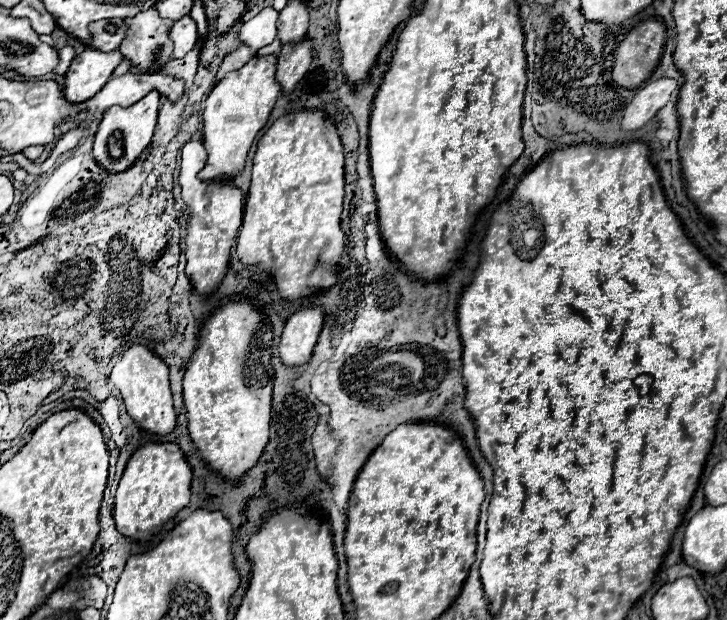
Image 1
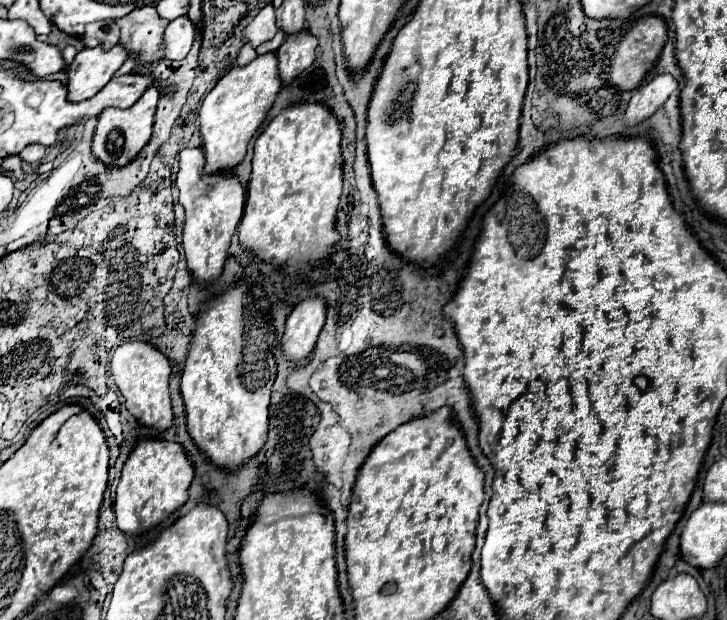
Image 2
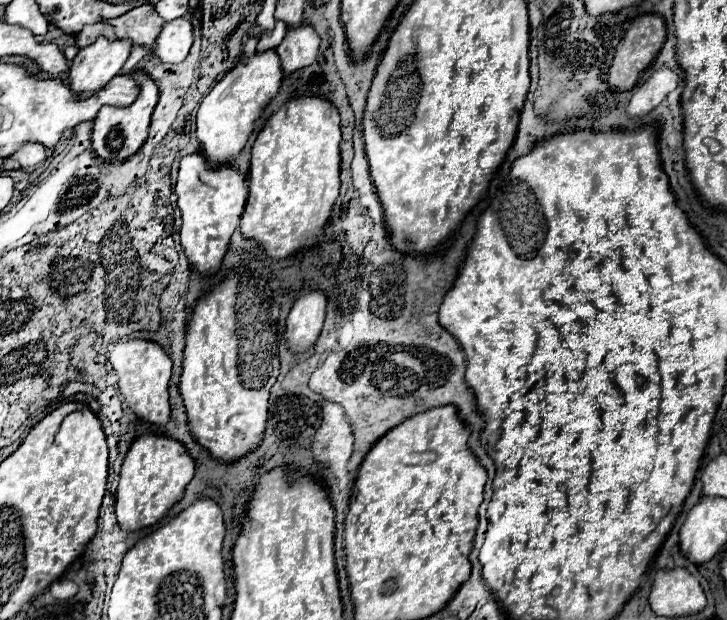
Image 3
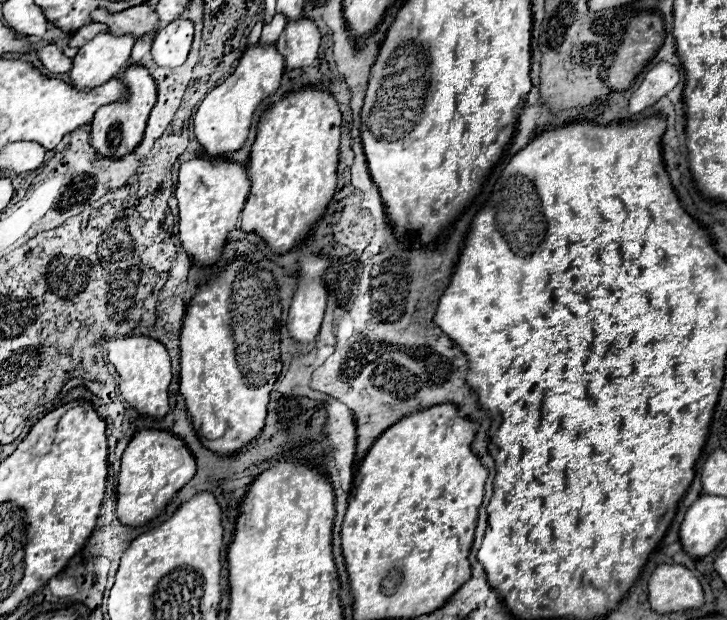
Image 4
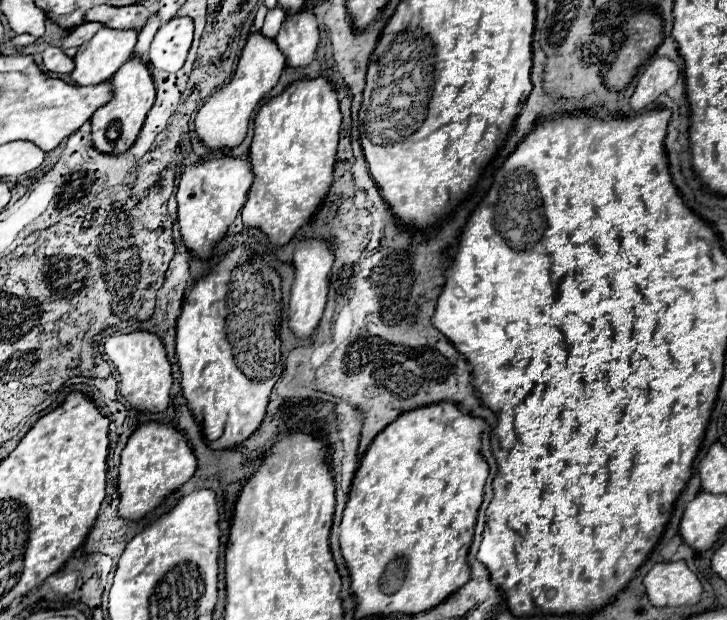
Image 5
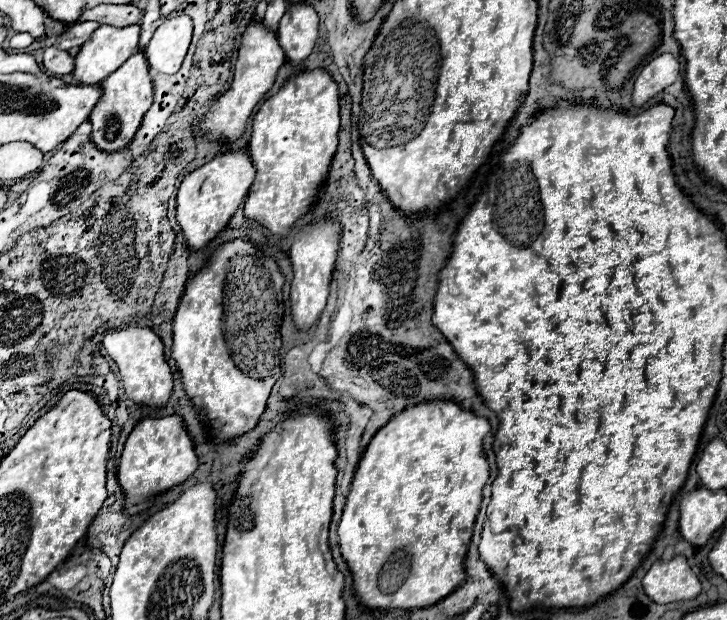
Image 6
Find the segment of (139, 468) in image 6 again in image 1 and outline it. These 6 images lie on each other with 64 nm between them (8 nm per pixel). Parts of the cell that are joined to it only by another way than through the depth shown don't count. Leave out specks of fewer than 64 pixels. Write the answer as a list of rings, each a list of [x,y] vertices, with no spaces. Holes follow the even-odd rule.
[[[144,444],[126,464],[114,498],[114,522],[124,536],[148,542],[160,526],[190,502],[192,468],[176,444]]]

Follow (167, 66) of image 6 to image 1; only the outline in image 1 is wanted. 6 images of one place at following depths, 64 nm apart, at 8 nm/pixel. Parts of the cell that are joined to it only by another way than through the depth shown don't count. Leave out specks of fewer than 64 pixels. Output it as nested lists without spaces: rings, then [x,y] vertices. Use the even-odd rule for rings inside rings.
[[[184,16],[180,20],[176,20],[170,28],[170,40],[174,42],[174,52],[172,58],[184,58],[192,46],[198,40],[198,30],[196,30],[196,22],[190,16]]]

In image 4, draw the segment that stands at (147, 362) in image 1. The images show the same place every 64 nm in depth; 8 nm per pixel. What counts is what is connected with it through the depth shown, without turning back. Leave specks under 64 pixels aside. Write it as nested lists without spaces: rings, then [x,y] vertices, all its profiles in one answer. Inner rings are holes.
[[[118,336],[118,338],[108,338],[104,342],[104,348],[108,352],[110,364],[114,364],[118,376],[120,376],[120,392],[124,400],[136,408],[140,414],[148,414],[154,418],[164,418],[166,412],[170,410],[168,406],[168,386],[172,380],[170,374],[170,356],[164,348],[154,338],[148,336]]]

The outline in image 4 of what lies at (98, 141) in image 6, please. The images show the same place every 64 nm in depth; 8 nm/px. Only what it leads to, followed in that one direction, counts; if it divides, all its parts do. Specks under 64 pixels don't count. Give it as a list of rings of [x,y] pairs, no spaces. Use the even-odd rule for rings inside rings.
[[[138,64],[128,66],[122,72],[120,80],[128,90],[128,98],[98,108],[98,112],[92,118],[92,146],[98,150],[98,154],[106,158],[122,158],[130,154],[136,144],[140,144],[148,122],[148,114],[156,104],[156,84],[144,66],[138,66]]]

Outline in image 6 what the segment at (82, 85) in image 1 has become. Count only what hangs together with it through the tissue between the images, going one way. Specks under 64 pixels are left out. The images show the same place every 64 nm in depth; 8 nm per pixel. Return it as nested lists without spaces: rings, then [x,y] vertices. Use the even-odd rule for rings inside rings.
[[[100,26],[86,44],[80,46],[80,52],[76,56],[76,70],[74,70],[74,78],[82,84],[94,86],[100,84],[106,76],[110,76],[112,72],[116,72],[122,62],[126,58],[130,58],[132,54],[138,52],[138,40],[140,40],[140,26],[126,26],[126,28],[114,28],[114,26]]]

